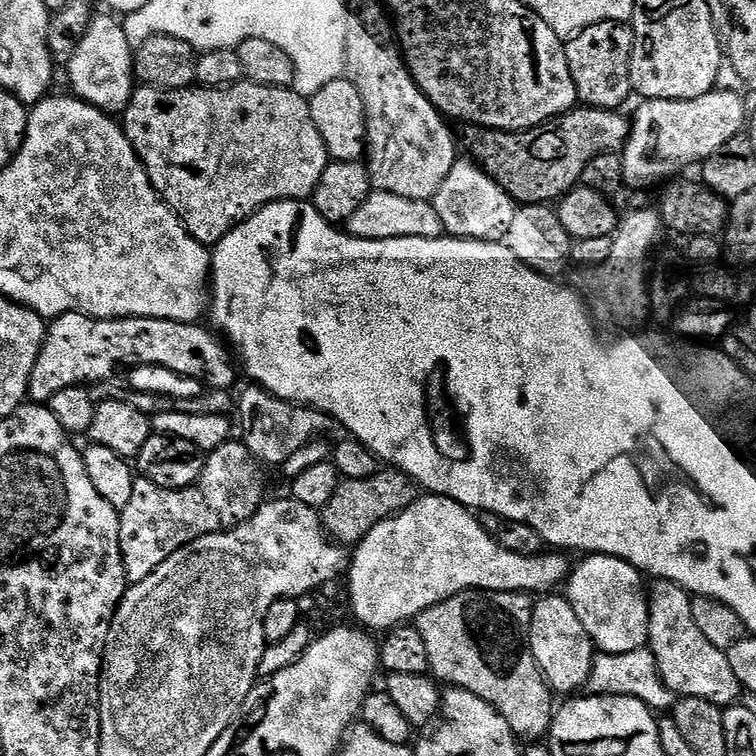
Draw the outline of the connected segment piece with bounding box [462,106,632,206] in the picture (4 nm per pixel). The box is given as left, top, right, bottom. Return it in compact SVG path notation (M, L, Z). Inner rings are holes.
M577 106L571 112L563 112L560 116L555 116L553 120L548 120L544 124L539 124L533 128L528 128L524 132L503 132L497 128L477 128L475 126L465 127L464 140L462 136L462 148L469 157L476 161L476 164L506 194L510 194L517 205L545 204L559 201L560 197L571 192L582 181L582 170L590 162L590 158L598 158L598 154L603 152L620 152L624 143L628 140L628 135L632 129L629 117L620 110L611 108L590 108L587 106Z

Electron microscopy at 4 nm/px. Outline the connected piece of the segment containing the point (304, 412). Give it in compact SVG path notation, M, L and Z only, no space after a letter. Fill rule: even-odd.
M248 386L248 389L238 396L238 412L239 408L238 432L242 437L242 443L264 466L284 465L286 458L290 458L290 454L302 450L302 446L306 446L306 442L310 442L314 437L323 437L324 431L334 424L331 416L318 412L314 408L305 408L302 404L286 402L259 386Z

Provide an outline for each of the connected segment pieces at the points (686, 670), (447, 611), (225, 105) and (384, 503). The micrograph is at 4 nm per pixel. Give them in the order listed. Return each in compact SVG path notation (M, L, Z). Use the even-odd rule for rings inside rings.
M669 580L651 581L647 589L649 608L649 638L647 647L657 660L662 682L683 698L693 696L709 700L712 704L731 706L741 699L742 689L734 670L730 670L727 651L702 636L691 613L693 597L682 586Z
M472 589L428 607L416 619L416 627L426 641L431 675L443 685L468 690L483 701L490 702L522 740L543 739L552 727L556 709L554 693L544 680L530 646L533 603L533 597L527 593Z
M251 82L232 84L228 88L202 88L193 86L179 88L178 90L162 90L161 88L149 88L140 86L135 89L122 114L122 127L128 135L128 140L134 146L140 161L144 163L146 174L154 186L154 190L176 212L176 217L186 226L195 240L209 246L224 239L230 230L234 230L244 220L248 220L267 204L273 204L279 200L307 201L312 191L318 186L318 178L322 178L322 170L328 165L328 151L322 142L322 134L318 134L318 126L314 126L314 118L310 114L310 106L305 97L298 95L292 88L275 88L274 86L262 86Z
M381 470L370 478L341 479L338 490L334 490L334 498L330 498L328 505L322 509L324 530L335 543L341 546L355 546L366 534L370 534L370 530L374 530L374 526L378 526L378 522L397 516L417 498L418 485L405 472Z

